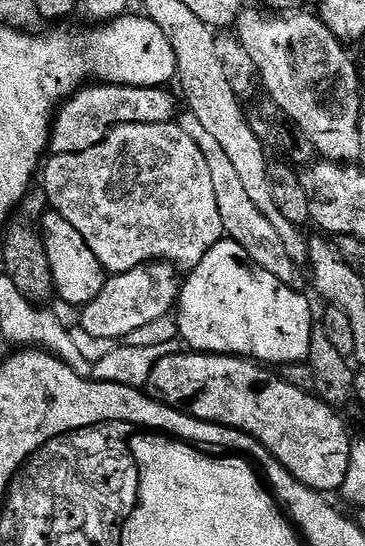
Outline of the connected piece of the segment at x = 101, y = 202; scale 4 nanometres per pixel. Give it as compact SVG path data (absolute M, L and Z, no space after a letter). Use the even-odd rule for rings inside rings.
M178 123L122 124L113 129L100 144L89 150L81 150L77 154L52 155L42 165L41 180L42 176L43 192L47 195L48 202L51 203L48 204L50 211L61 214L61 218L65 218L65 222L70 222L76 228L77 234L81 234L81 238L85 238L85 246L89 246L89 250L93 250L93 254L97 254L97 262L101 262L103 271L108 274L128 272L137 266L152 262L170 262L180 269L190 270L199 265L201 258L205 258L205 254L218 240L224 239L221 210L217 210L217 193L213 190L213 178L209 175L205 154L201 154L201 146L197 146L197 142L193 142L193 138L189 138L189 134L185 134L185 130L181 130Z

